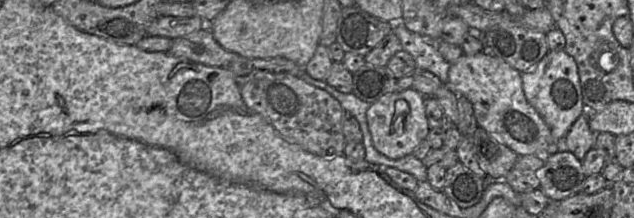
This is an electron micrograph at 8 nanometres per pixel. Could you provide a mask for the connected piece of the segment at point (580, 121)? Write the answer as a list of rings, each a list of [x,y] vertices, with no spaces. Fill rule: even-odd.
[[[584,112],[572,124],[566,136],[558,143],[558,152],[569,151],[582,161],[594,147],[596,134],[589,127],[589,116]]]

